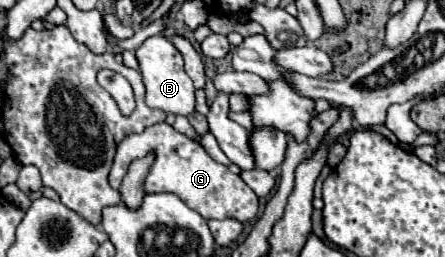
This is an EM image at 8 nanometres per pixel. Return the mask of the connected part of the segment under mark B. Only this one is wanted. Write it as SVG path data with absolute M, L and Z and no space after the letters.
M151 36L147 38L139 50L137 50L139 68L143 74L143 82L147 86L145 102L151 108L159 108L167 114L191 114L195 110L195 88L191 84L191 78L187 76L183 68L183 58L179 50L165 38L165 36Z

